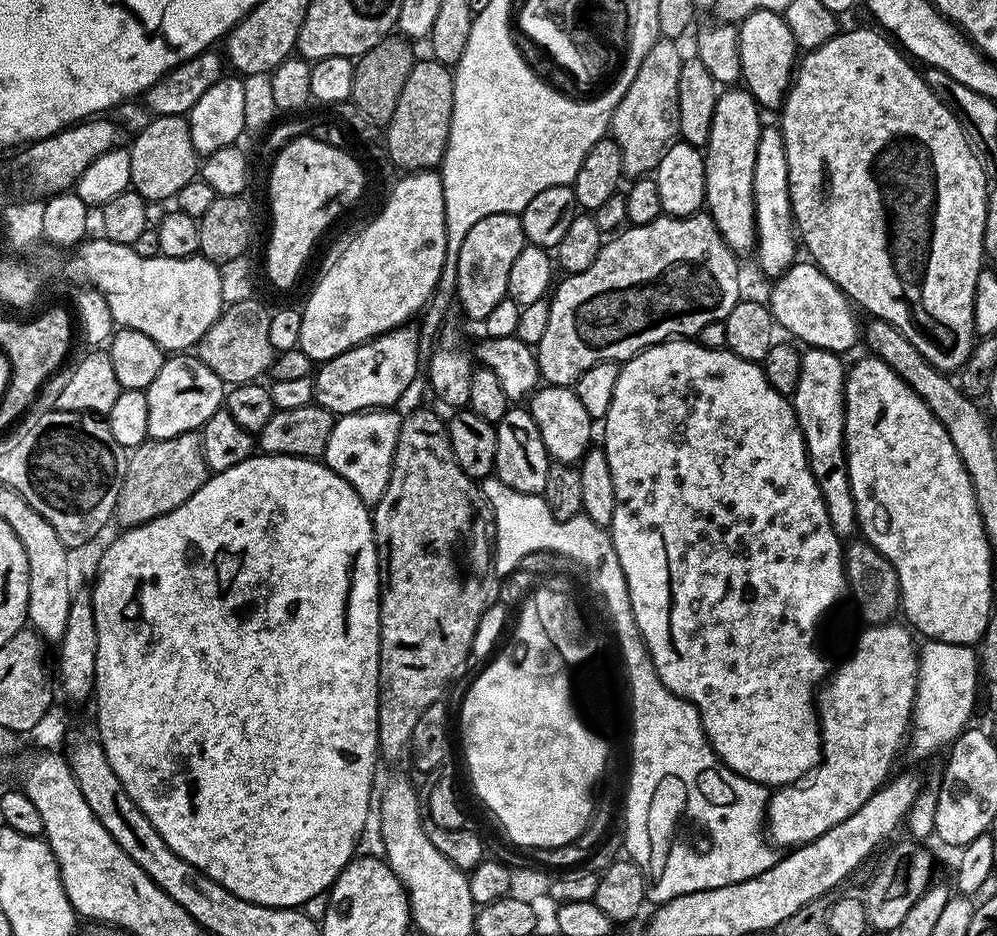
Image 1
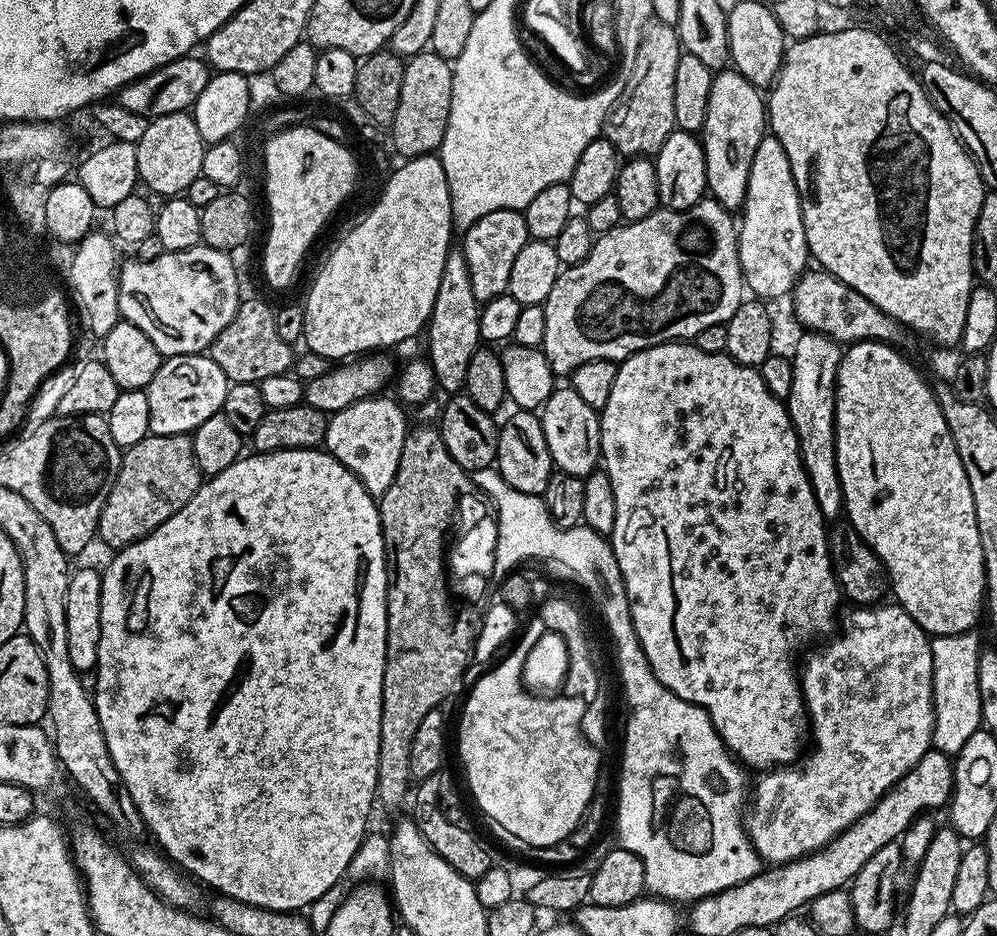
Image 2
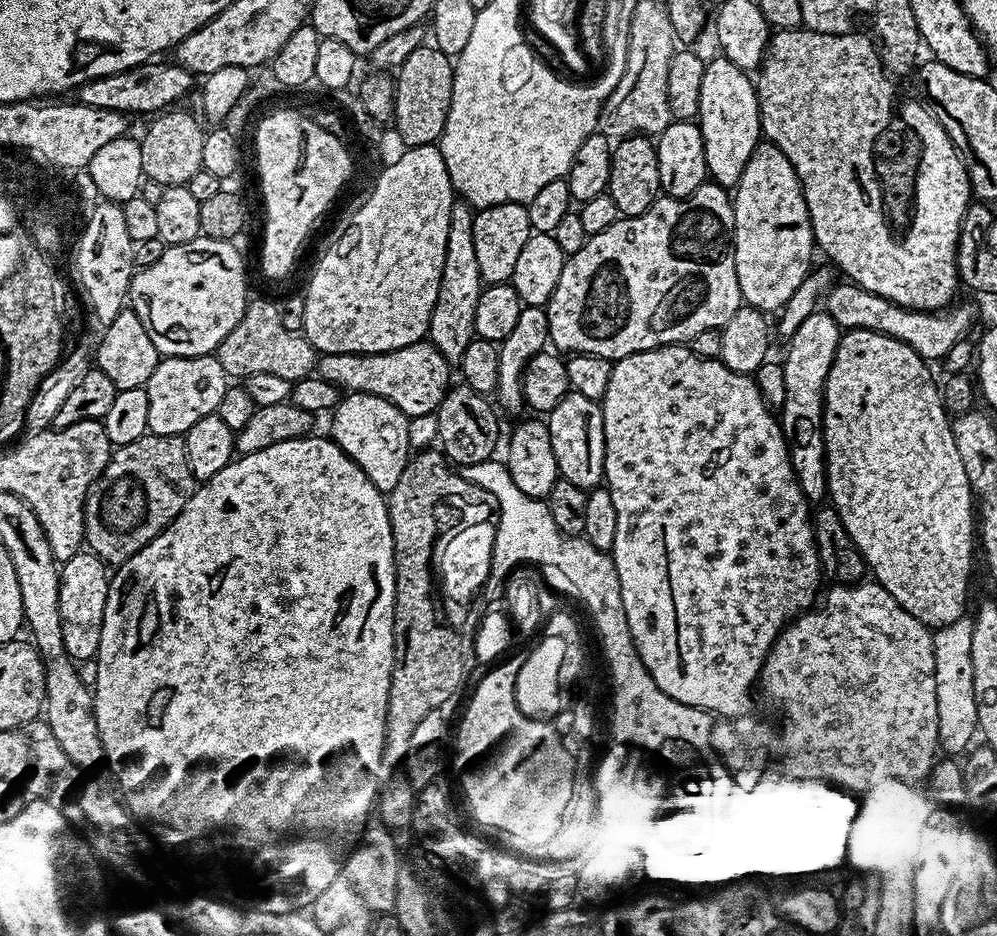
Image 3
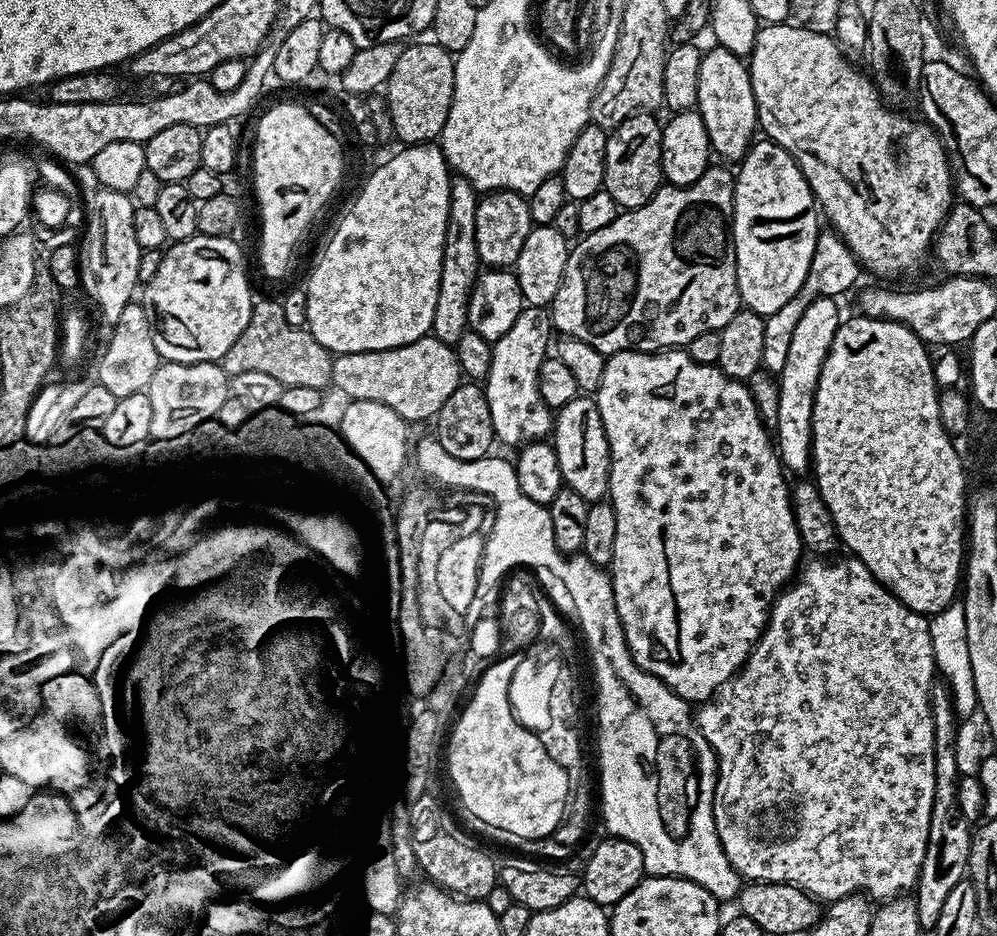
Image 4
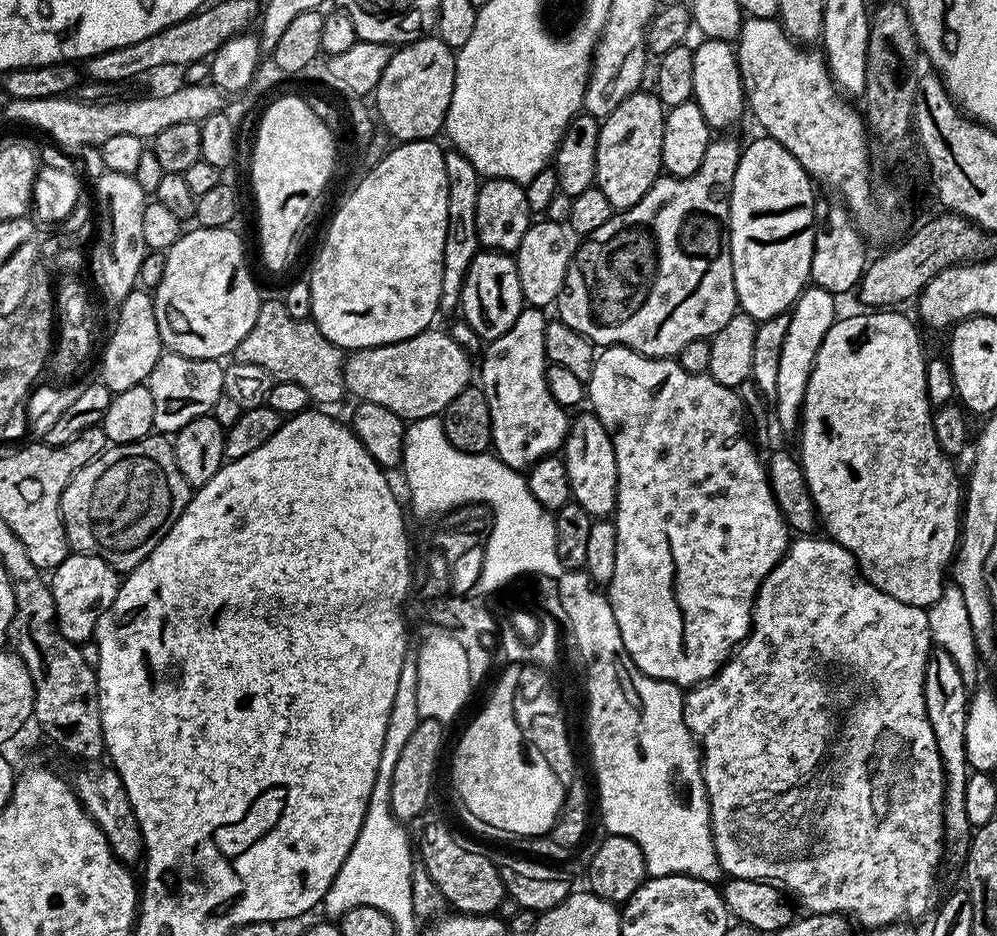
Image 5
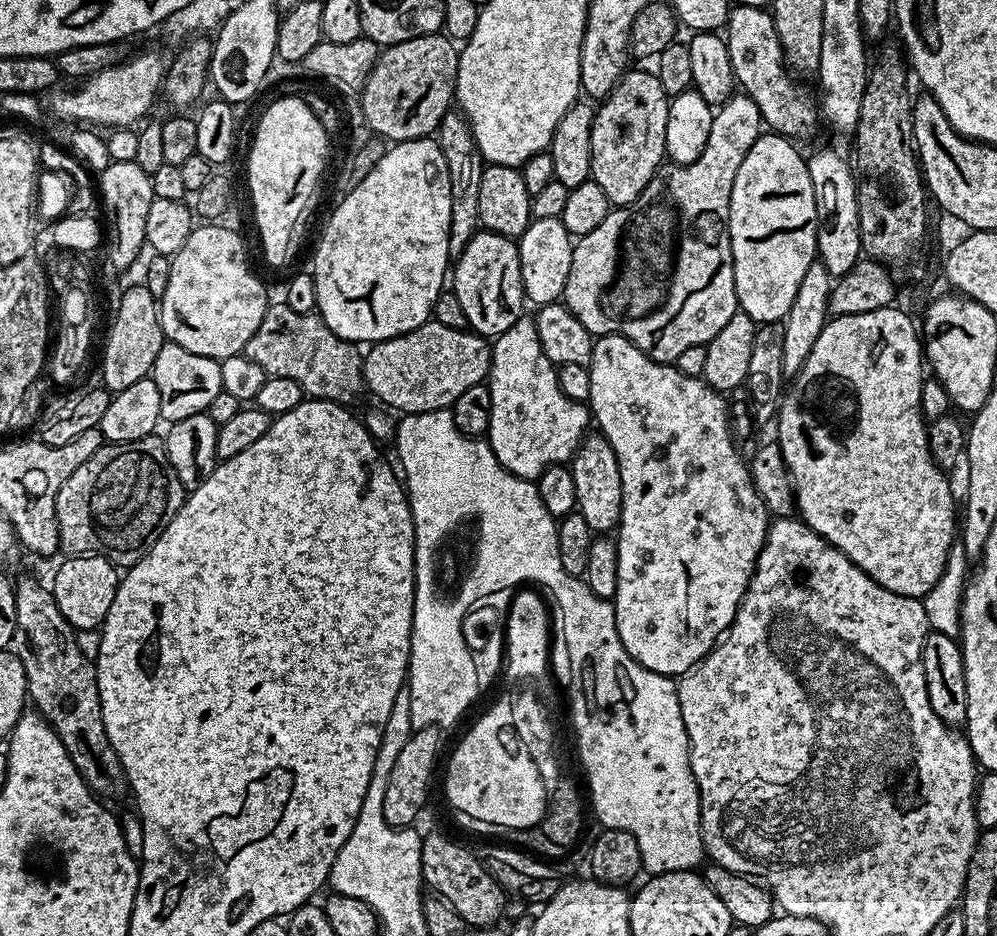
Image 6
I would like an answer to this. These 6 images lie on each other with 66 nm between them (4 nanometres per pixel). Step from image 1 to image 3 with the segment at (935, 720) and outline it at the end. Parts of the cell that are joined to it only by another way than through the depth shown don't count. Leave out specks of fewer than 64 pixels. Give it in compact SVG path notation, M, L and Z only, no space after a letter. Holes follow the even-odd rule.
M965 618L950 622L950 626L932 632L934 646L934 682L938 698L939 747L945 753L963 753L973 743L972 735L978 732L978 706L974 698L974 666L970 658L970 642L974 634L972 620Z

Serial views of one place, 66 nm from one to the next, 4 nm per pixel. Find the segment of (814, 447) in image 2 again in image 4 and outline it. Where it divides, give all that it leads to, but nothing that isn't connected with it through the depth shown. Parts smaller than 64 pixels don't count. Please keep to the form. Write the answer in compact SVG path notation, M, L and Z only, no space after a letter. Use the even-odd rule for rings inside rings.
M818 298L806 306L792 334L785 366L778 373L780 397L778 418L774 421L774 443L780 453L780 463L796 478L807 477L812 467L812 419L818 374L822 374L822 362L826 362L830 342L834 342L834 334L842 323L840 308L836 304L839 303L833 298Z

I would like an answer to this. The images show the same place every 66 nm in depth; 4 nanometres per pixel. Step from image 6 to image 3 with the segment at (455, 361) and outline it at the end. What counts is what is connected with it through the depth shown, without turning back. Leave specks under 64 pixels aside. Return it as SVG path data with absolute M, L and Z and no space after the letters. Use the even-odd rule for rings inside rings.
M423 340L410 346L400 347L393 352L329 352L317 359L314 372L319 379L333 384L335 388L345 393L365 392L374 394L378 398L386 398L391 404L398 406L398 410L402 410L405 416L415 418L415 416L431 417L435 413L436 407L440 405L450 387L448 368L450 361L431 344L431 341Z

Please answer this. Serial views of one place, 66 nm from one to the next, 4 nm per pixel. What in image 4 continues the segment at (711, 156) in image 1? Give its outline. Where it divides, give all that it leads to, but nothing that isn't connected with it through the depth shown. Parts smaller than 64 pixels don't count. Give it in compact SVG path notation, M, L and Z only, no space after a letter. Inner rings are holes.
M712 46L709 52L703 53L702 66L698 66L696 108L702 122L706 122L706 134L712 143L712 152L720 155L724 162L743 160L754 143L758 125L754 90L750 86L747 63L741 57L719 46Z

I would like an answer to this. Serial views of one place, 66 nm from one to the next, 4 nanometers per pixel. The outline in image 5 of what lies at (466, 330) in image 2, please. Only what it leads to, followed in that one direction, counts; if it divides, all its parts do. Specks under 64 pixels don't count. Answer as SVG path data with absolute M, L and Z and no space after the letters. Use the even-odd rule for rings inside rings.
M455 150L444 153L444 165L446 166L446 178L448 179L448 197L446 198L446 246L442 246L442 294L440 295L439 311L456 312L460 306L460 291L462 282L466 278L466 270L470 270L470 262L481 251L480 239L478 238L478 190L482 183L480 173L474 170L474 166Z

